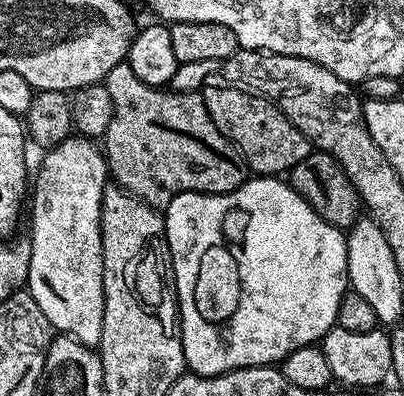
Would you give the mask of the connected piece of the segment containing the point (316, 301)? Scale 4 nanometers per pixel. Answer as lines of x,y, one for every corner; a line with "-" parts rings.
250,177
247,178
246,182
241,183
235,191
229,191
223,195
208,195
204,191
185,191
175,197
175,199
164,208
164,218
166,220
166,240
168,241
168,249
170,250
172,286
176,292
178,301
178,317
180,320
180,330
182,332
182,348
184,349
186,366
193,374
199,377
204,375
223,375
229,371
239,371
245,367
269,367
271,365
281,364
282,360
288,357
288,353
296,353
296,349
304,349
305,347
317,344
336,326
338,314
340,313
340,301
345,297
350,282
350,278
348,277
348,249
346,248
346,235
344,234
343,228
333,227
328,221
324,221
324,217
320,217
320,213
316,213
316,209
312,209
312,205
308,205
308,201
304,201
304,197
300,197
300,193
296,193
296,189
292,189
285,178

